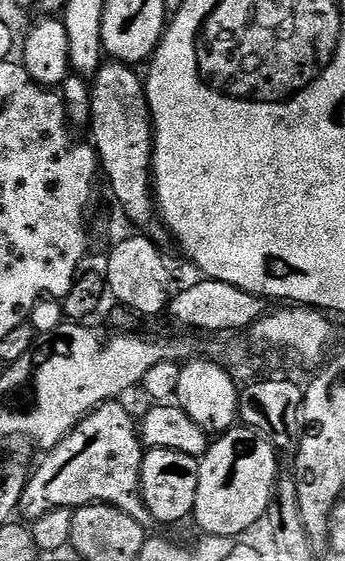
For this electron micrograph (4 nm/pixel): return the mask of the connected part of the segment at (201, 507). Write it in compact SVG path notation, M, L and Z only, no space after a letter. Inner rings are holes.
M238 425L216 439L210 445L202 458L199 468L199 492L195 492L195 508L191 515L192 521L197 521L197 526L202 535L214 538L223 536L234 540L240 539L240 534L245 534L257 521L264 519L269 513L269 505L273 499L273 492L277 489L277 457L279 451L268 438L247 426Z

